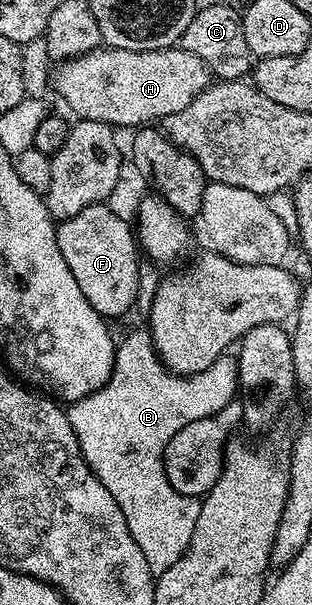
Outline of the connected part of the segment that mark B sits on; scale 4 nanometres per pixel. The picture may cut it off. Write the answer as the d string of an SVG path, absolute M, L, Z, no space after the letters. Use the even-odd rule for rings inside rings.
M140 326L127 332L116 343L115 365L109 382L93 394L70 401L65 411L85 462L95 477L109 490L113 502L125 514L125 526L133 534L133 542L141 546L152 577L158 578L185 554L197 517L201 515L202 499L182 496L167 480L163 471L163 449L173 434L189 422L218 416L239 392L239 361L224 354L205 370L192 376L170 372L155 353L151 333Z

